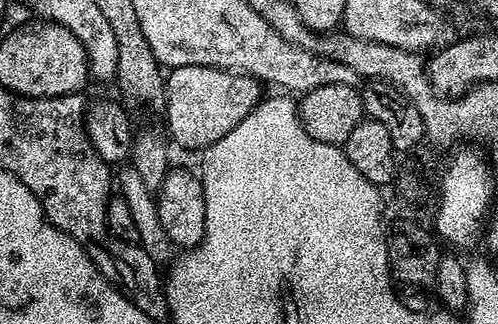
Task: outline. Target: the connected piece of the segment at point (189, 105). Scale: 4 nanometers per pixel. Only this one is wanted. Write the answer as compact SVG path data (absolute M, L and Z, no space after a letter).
M200 65L173 68L165 76L165 85L165 130L175 144L178 142L190 151L201 152L220 141L220 137L232 133L232 129L236 129L236 125L240 125L240 121L244 121L264 98L263 84L253 76Z

